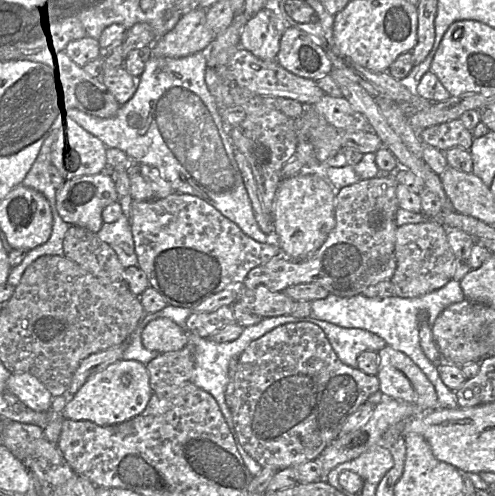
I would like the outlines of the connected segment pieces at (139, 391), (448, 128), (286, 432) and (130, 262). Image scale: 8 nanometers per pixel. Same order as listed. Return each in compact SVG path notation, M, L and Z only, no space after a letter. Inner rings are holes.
M121 359L90 376L76 394L68 397L67 404L60 415L64 419L88 420L99 426L120 424L142 413L151 395L152 391L146 366L136 360Z
M459 119L426 127L419 132L423 144L430 145L442 152L450 148L469 150L474 137Z
M311 322L288 323L268 332L259 339L250 343L239 356L238 365L233 380L228 383L225 401L231 411L237 440L243 449L263 468L274 466L278 470L292 467L310 460L315 460L323 449L333 441L340 433L348 418L365 402L369 397L380 390L380 383L377 375L369 375L341 362L327 339L323 330Z
M124 213L118 221L104 223L97 236L112 247L125 269L138 266L131 225Z

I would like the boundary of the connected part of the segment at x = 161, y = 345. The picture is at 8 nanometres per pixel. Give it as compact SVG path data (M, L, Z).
M158 318L144 328L142 343L147 350L159 354L178 351L188 345L188 333L169 318Z

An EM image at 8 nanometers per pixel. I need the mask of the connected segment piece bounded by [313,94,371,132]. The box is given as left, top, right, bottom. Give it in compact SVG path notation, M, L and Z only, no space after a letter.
M325 94L313 105L313 108L321 114L329 124L337 129L347 132L371 131L366 118L361 113L355 111L350 103L343 97L332 97Z

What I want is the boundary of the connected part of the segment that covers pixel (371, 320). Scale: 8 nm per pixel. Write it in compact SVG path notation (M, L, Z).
M451 279L443 287L414 298L402 298L393 295L385 298L366 297L357 294L350 297L340 297L329 294L324 299L314 300L311 303L310 317L323 320L344 328L360 328L370 331L385 340L387 345L409 356L426 374L434 385L439 406L455 409L459 407L456 394L442 381L438 364L430 361L424 354L419 336L418 315L420 312L428 313L428 323L433 326L440 313L449 305L465 299L460 281Z

